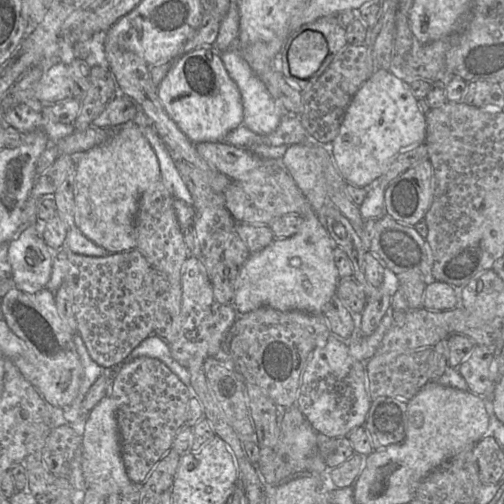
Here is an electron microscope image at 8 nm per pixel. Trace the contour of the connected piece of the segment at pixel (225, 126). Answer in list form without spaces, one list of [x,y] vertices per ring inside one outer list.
[[[199,48],[181,56],[157,91],[168,116],[194,144],[224,141],[231,130],[243,124],[241,94],[225,69],[221,53],[214,48]]]

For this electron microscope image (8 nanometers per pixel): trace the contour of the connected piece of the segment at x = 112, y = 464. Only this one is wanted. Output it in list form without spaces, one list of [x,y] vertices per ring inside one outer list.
[[[111,396],[102,399],[88,414],[82,436],[82,471],[86,486],[105,497],[114,493],[121,495],[132,484],[122,458],[116,408]]]

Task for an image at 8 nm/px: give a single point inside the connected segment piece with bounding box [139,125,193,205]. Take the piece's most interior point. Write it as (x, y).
(170, 176)

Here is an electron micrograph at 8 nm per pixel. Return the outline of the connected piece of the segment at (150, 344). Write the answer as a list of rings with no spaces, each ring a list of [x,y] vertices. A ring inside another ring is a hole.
[[[153,333],[136,347],[123,364],[138,357],[155,358],[163,362],[188,387],[191,386],[191,376],[186,367],[179,364],[171,355],[170,345],[160,336]]]

